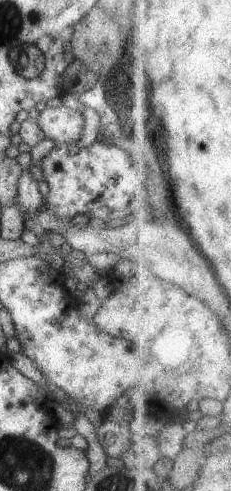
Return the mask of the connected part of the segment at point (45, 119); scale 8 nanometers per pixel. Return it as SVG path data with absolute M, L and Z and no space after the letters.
M48 107L40 112L35 123L42 129L46 138L50 138L57 145L67 144L73 146L81 139L85 128L82 113L68 107Z

